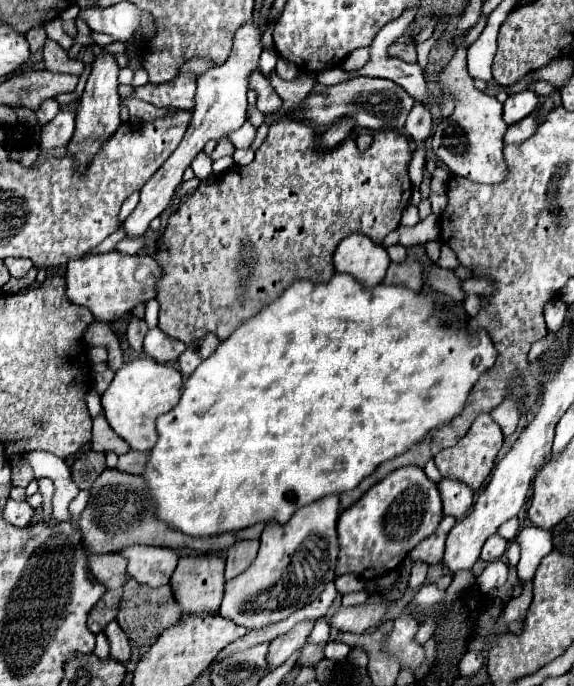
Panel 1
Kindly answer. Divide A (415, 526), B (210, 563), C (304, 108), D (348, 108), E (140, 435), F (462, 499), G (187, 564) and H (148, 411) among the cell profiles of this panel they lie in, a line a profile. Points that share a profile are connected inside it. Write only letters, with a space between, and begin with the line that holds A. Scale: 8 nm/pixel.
A
B G
C D
E H
F

